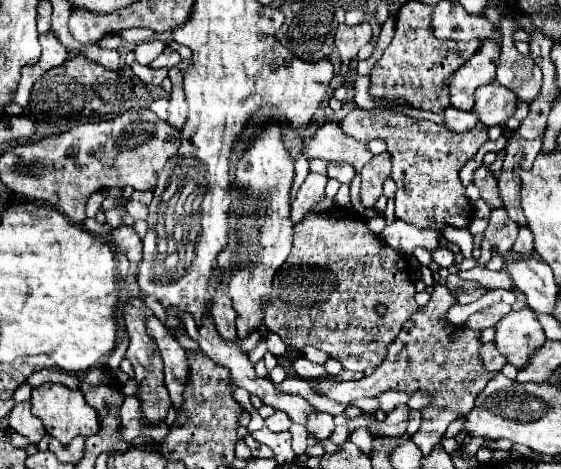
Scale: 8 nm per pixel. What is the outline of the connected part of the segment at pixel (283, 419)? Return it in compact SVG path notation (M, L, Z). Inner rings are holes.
M275 411L269 419L265 419L265 427L269 427L271 431L289 431L293 421L289 421L289 415L283 411Z

